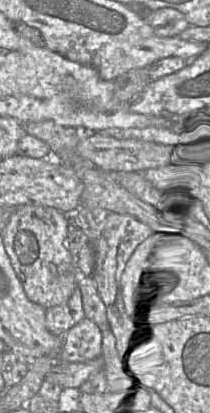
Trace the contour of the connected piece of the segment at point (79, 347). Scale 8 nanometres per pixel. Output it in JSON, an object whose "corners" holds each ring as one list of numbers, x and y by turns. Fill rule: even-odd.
{"corners":[[85,317,62,337,58,354,61,363,85,362,102,355,103,334,100,327]]}

